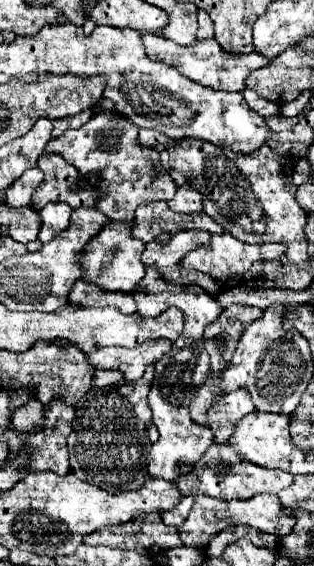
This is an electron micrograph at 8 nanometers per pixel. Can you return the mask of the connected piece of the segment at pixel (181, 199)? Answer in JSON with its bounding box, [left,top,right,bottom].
[168,185,202,213]

